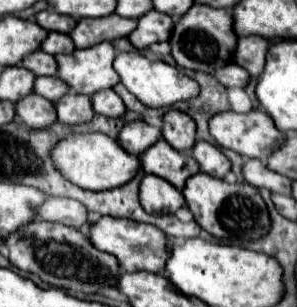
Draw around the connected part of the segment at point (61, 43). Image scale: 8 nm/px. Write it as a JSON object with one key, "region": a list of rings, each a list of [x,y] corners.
{"region":[[[49,32],[47,38],[41,42],[41,50],[45,50],[47,54],[69,54],[75,50],[71,38],[67,34],[61,32]]]}

